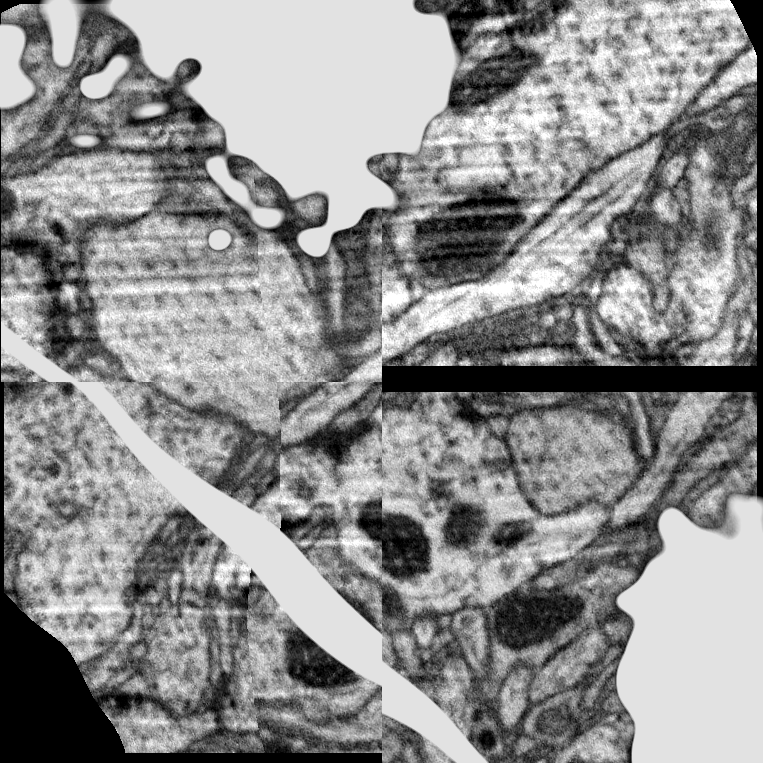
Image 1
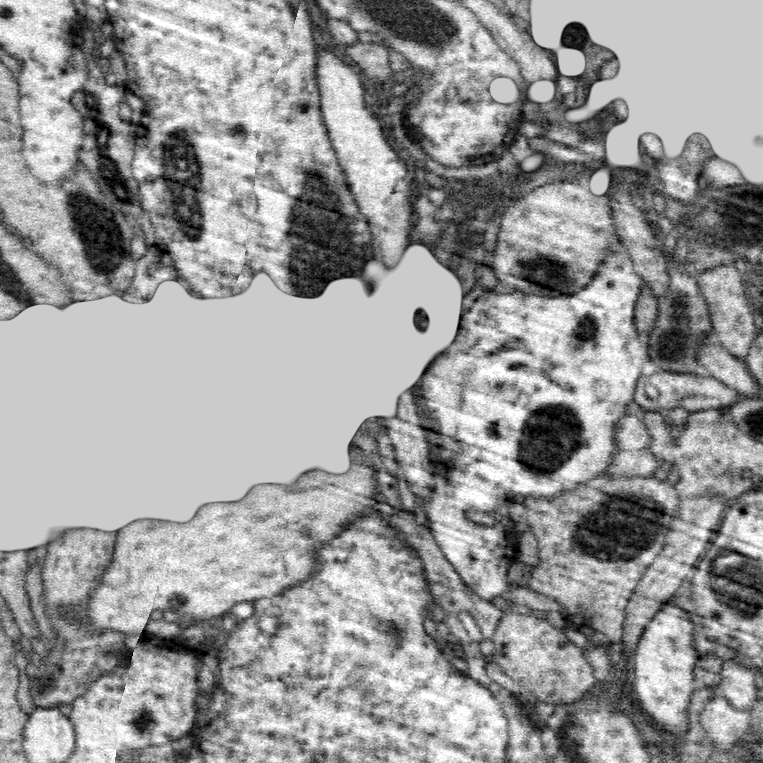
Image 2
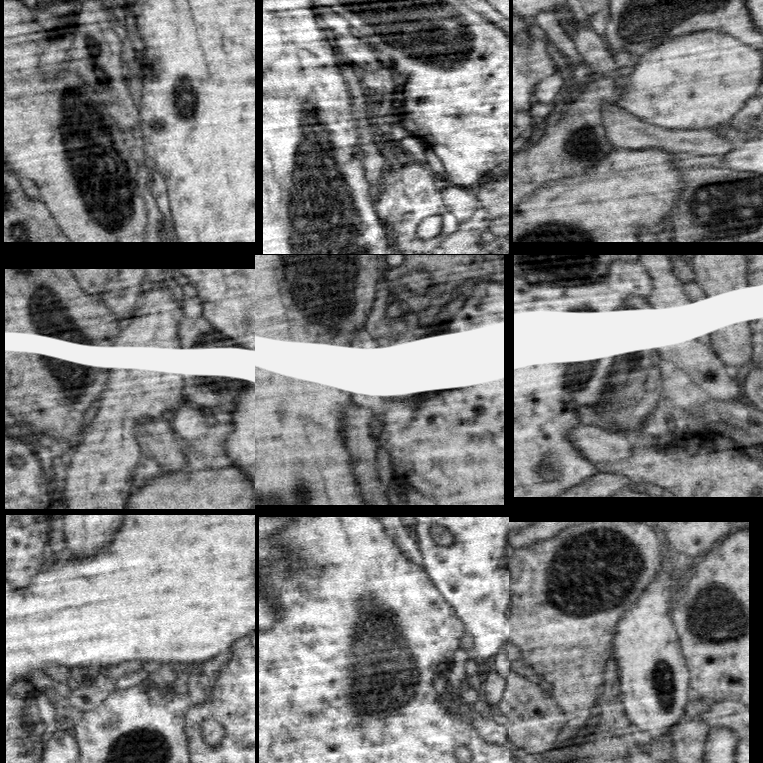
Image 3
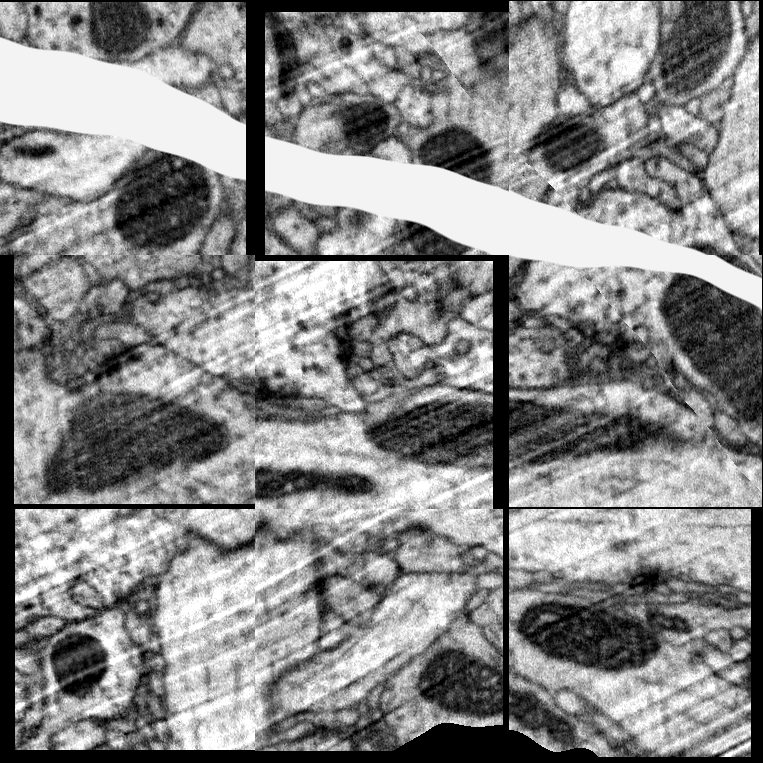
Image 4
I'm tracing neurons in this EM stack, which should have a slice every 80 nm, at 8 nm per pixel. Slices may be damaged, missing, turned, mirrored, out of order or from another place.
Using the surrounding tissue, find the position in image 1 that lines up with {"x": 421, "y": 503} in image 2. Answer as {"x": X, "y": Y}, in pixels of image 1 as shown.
{"x": 286, "y": 431}

